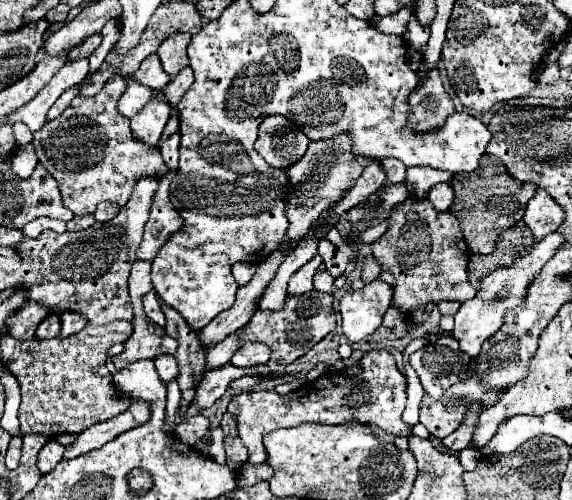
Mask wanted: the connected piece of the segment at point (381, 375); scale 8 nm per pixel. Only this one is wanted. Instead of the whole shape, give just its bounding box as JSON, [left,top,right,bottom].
[227,350,411,464]

